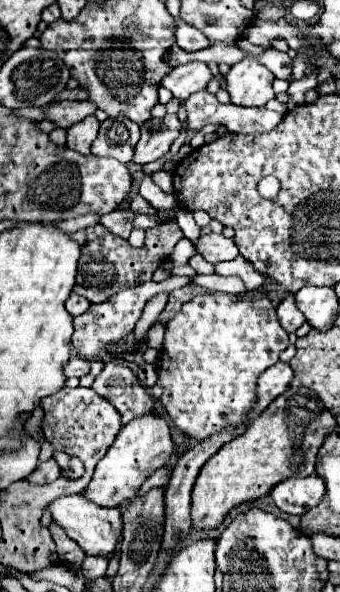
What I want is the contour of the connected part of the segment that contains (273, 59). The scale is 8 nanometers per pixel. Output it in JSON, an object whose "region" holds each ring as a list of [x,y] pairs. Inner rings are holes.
{"region":[[[268,49],[260,55],[260,63],[266,65],[278,79],[290,79],[292,73],[292,57],[288,53],[280,53],[276,49]]]}

